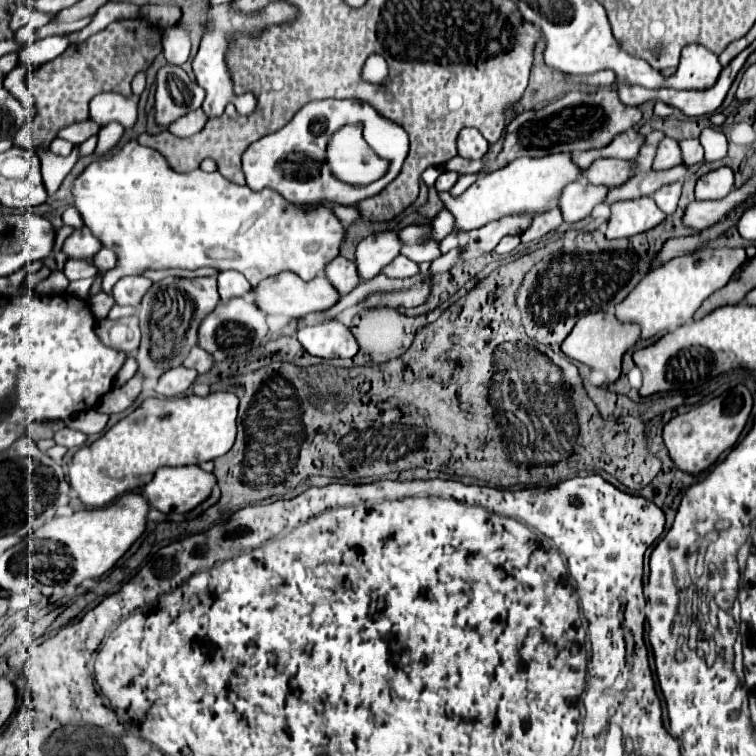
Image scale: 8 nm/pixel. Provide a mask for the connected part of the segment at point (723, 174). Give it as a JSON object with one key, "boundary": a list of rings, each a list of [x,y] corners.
{"boundary":[[[730,167],[714,169],[696,181],[696,199],[724,199],[734,189]]]}

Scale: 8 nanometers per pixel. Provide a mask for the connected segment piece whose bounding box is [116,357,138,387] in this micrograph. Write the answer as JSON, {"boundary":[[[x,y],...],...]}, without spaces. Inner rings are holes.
{"boundary":[[[130,357],[130,359],[122,365],[122,369],[118,371],[118,375],[116,375],[116,385],[118,385],[118,387],[124,385],[124,383],[136,373],[136,369],[138,369],[138,365],[136,365],[136,361]]]}

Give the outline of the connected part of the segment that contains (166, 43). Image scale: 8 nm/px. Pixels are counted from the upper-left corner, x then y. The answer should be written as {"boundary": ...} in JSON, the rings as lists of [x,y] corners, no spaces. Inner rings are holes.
{"boundary":[[[168,27],[164,31],[162,49],[164,49],[164,55],[166,55],[168,63],[182,65],[190,55],[190,37],[188,37],[188,33],[180,27]]]}

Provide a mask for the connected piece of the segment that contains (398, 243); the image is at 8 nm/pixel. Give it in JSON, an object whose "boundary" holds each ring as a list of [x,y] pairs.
{"boundary":[[[396,231],[372,233],[366,239],[362,239],[356,249],[356,265],[362,279],[368,281],[374,275],[378,275],[382,267],[386,267],[392,259],[398,257],[402,245],[404,243]]]}

